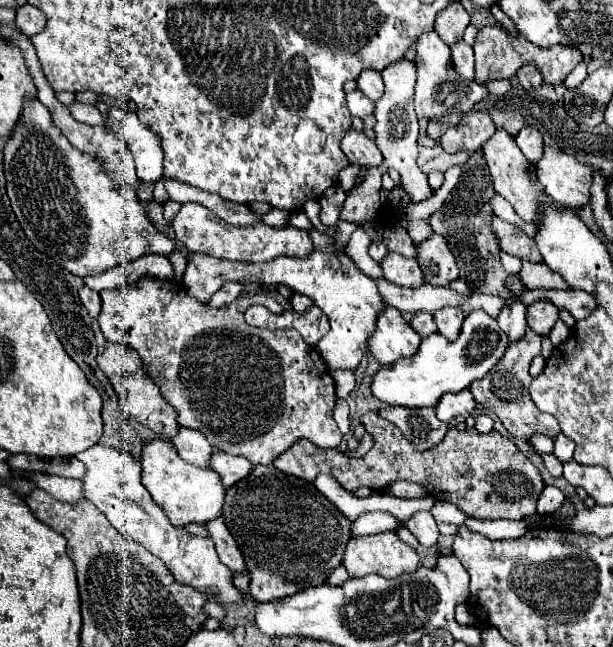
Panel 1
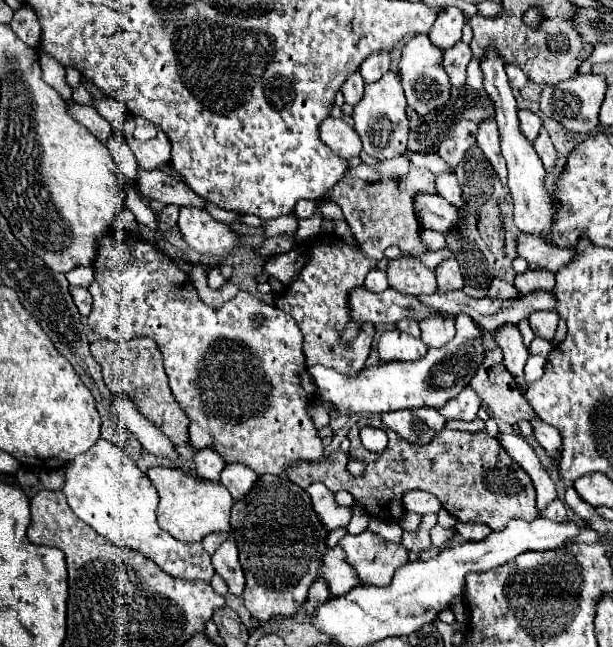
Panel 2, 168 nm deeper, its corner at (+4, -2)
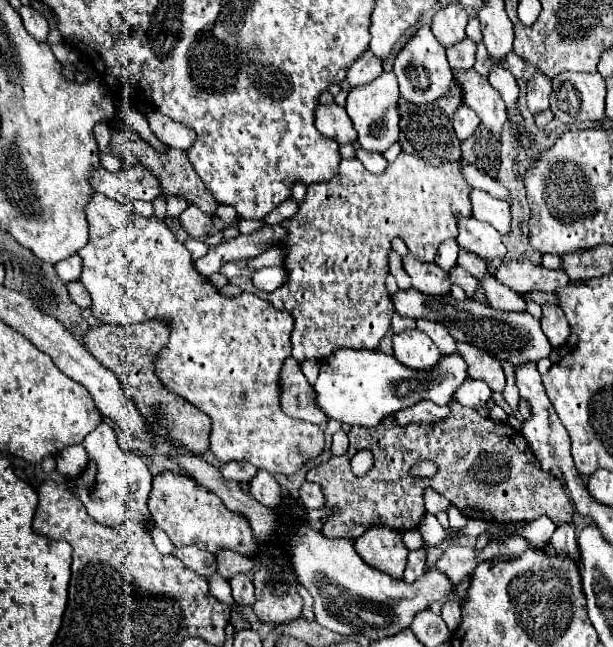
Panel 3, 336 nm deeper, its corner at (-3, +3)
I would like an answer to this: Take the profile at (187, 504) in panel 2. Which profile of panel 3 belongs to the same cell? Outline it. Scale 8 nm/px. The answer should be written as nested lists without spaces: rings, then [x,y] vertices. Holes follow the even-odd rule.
[[[175,471],[159,473],[153,479],[149,509],[151,509],[153,521],[169,535],[169,539],[177,547],[199,545],[211,553],[215,553],[217,547],[227,547],[243,555],[255,555],[257,551],[257,541],[253,537],[253,531],[245,515],[227,509],[217,495],[213,495],[209,489],[195,483],[187,475],[181,475]]]

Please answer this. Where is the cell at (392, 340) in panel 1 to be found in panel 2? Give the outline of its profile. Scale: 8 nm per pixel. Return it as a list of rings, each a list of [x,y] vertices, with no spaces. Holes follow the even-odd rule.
[[[394,328],[394,330],[386,330],[380,336],[378,352],[380,352],[380,360],[384,360],[384,362],[390,362],[390,360],[414,362],[414,360],[420,360],[422,356],[426,356],[428,346],[420,338],[414,338],[406,332],[400,332]]]

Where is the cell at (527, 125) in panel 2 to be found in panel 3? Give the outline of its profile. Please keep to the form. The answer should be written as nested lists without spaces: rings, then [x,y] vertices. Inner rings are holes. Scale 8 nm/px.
[[[533,75],[527,83],[527,105],[533,115],[549,109],[549,95],[551,95],[551,79],[547,75]]]

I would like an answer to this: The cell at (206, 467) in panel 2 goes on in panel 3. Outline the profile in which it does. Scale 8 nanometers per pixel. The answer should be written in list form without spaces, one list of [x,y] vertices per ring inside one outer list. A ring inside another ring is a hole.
[[[227,461],[227,463],[221,465],[219,471],[221,471],[221,475],[223,475],[225,479],[231,479],[231,481],[245,481],[245,483],[247,483],[247,481],[255,475],[257,467],[245,463],[245,461]]]

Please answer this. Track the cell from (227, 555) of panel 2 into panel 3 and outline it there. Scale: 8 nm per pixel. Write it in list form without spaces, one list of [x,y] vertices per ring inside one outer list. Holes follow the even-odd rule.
[[[237,573],[231,579],[231,587],[233,587],[233,599],[239,605],[253,605],[255,603],[255,595],[253,595],[253,583],[249,579],[249,575]]]

